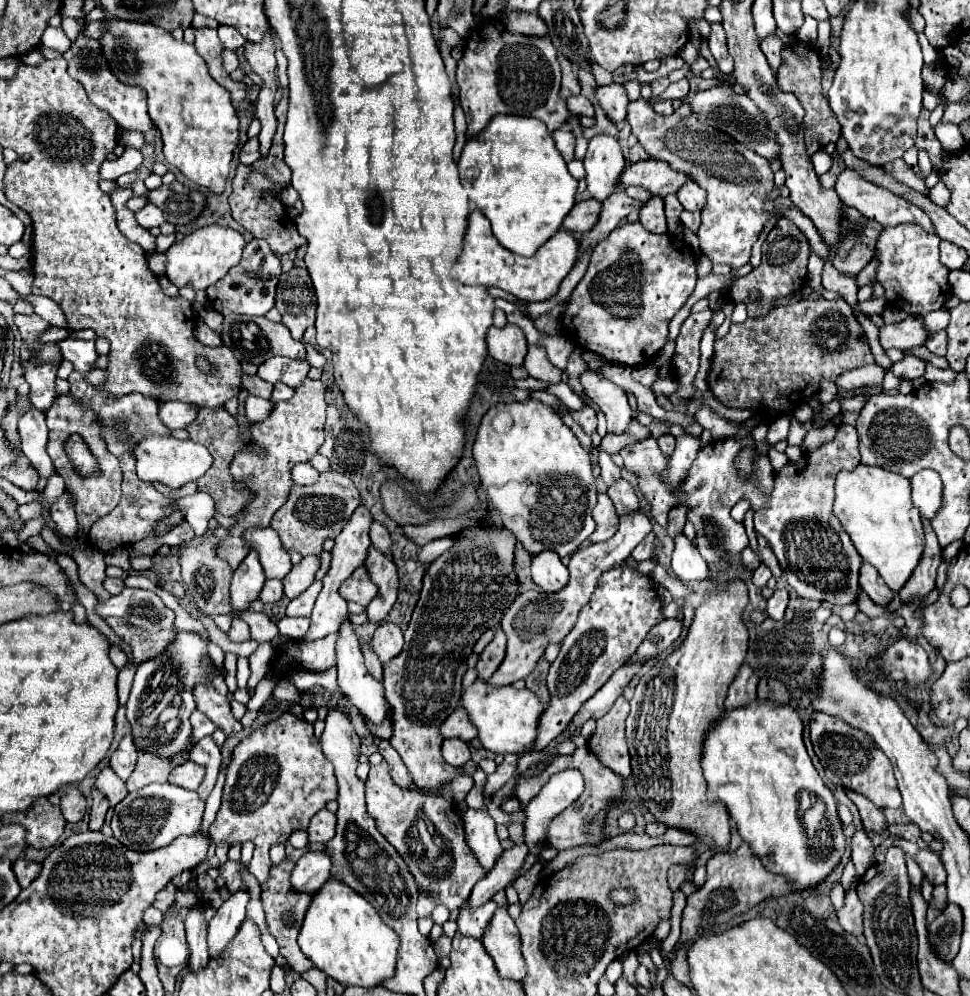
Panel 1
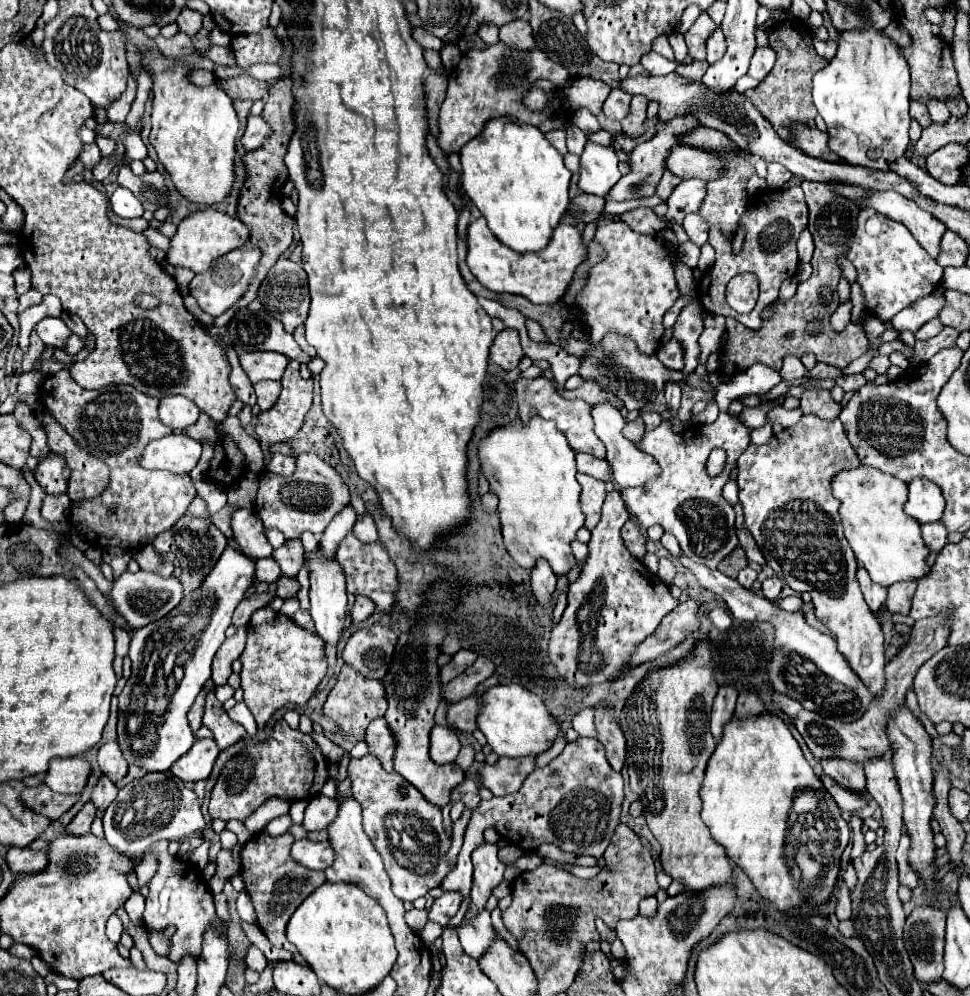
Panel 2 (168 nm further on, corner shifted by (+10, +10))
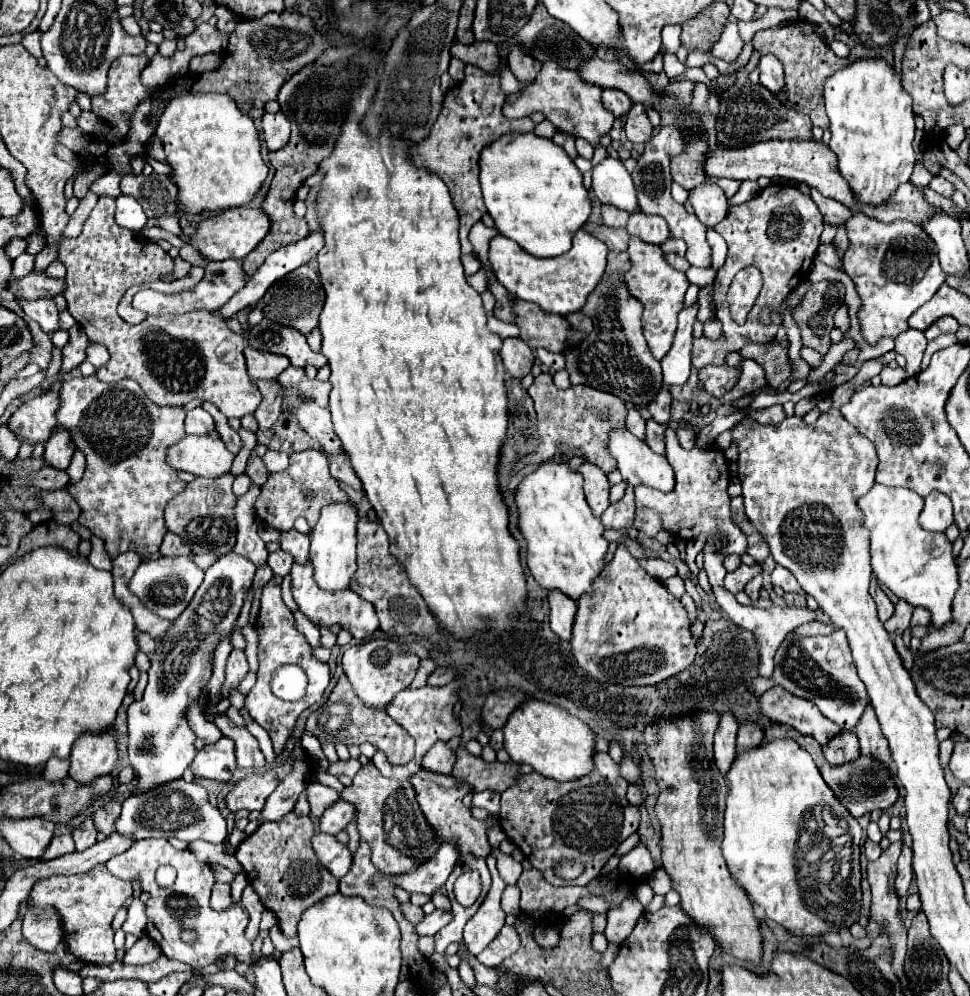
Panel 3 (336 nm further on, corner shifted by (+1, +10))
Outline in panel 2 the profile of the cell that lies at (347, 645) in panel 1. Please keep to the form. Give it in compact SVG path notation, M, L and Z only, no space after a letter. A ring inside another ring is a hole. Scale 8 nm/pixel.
M320 547L314 551L304 553L304 561L308 565L310 573L310 615L314 619L318 635L330 643L332 647L338 645L342 639L342 629L344 629L344 617L346 617L346 607L348 607L348 597L346 597L346 579L344 579L344 569L338 563L338 559L332 555L326 555Z

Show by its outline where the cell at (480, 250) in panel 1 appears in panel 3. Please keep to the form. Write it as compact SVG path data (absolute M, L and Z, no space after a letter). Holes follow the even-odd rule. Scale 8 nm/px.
M579 229L575 233L573 247L567 253L551 259L537 259L529 255L505 235L495 235L489 243L489 263L497 281L517 299L533 301L541 305L543 311L557 315L579 311L585 305L587 295L597 287L605 271L607 253L607 245L599 241L595 235L587 233L585 229Z

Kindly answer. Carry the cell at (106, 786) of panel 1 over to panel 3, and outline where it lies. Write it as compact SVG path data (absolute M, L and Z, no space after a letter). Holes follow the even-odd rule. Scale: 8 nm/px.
M113 799L111 803L103 803L91 817L101 833L113 833L115 819L119 817L119 813L121 813L121 801Z

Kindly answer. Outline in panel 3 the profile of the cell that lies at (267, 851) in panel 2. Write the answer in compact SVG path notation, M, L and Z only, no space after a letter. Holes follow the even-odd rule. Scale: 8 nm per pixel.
M289 813L281 821L263 823L237 847L235 853L243 865L249 885L257 891L261 903L277 917L279 929L285 937L297 937L297 923L307 907L325 895L337 893L339 881L317 861L311 849L313 835L315 827L309 817Z

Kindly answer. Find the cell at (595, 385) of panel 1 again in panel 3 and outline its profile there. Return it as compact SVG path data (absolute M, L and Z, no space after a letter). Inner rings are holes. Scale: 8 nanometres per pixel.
M627 427L611 429L607 447L627 485L647 485L659 491L673 489L673 467L667 457L653 453L645 441L635 437Z

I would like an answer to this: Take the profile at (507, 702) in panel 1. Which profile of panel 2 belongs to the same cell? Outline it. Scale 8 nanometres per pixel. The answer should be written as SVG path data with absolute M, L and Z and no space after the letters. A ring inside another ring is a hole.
M496 685L484 695L484 709L478 717L478 729L486 735L488 745L500 757L536 757L550 749L560 735L558 721L548 713L542 699L522 685Z

